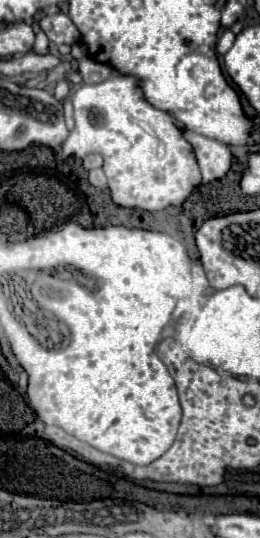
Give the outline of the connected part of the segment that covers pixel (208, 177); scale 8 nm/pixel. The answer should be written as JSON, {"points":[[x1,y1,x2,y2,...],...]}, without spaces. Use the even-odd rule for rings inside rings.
{"points":[[181,129,183,137,191,143,193,153,195,153,195,161,201,169,201,177,203,183,209,183,213,179,221,179,229,167,231,167,231,151,225,143,197,135,189,129]]}

